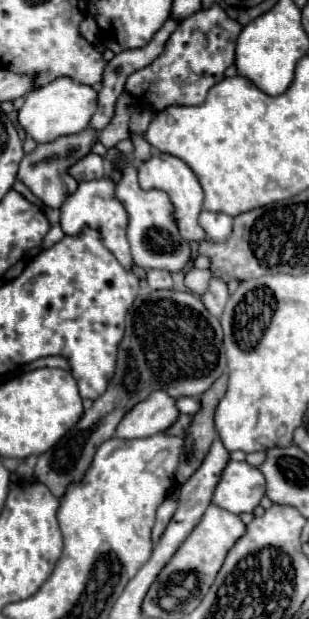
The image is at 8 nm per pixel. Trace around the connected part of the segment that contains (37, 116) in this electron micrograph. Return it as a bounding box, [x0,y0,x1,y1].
[19,77,97,143]

